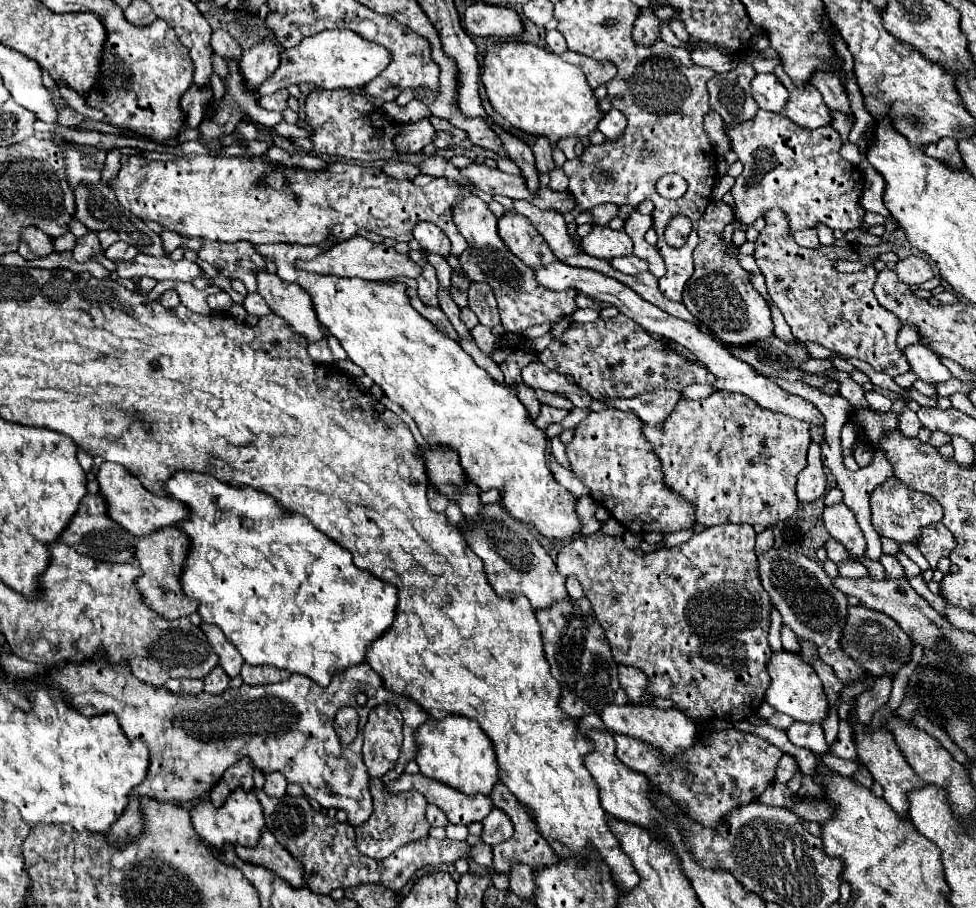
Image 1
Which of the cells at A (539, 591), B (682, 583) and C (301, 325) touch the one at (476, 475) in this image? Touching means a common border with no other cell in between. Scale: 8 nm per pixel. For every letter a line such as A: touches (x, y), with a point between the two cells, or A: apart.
A: touches (517, 519)
B: touches (570, 539)
C: touches (310, 298)

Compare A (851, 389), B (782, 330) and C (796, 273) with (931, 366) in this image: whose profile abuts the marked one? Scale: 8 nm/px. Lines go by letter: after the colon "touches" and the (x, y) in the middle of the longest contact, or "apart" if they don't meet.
A: apart
B: apart
C: touches (907, 360)

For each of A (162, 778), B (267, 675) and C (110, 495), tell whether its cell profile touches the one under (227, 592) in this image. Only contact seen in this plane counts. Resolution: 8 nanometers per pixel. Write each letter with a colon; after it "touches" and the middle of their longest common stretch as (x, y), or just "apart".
A: touches (330, 679)
B: touches (268, 665)
C: touches (184, 504)

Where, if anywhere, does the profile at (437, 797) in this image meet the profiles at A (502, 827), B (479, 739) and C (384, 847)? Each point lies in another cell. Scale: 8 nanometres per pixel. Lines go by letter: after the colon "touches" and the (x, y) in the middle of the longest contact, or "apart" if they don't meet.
A: touches (487, 814)
B: touches (452, 787)
C: touches (422, 794)

